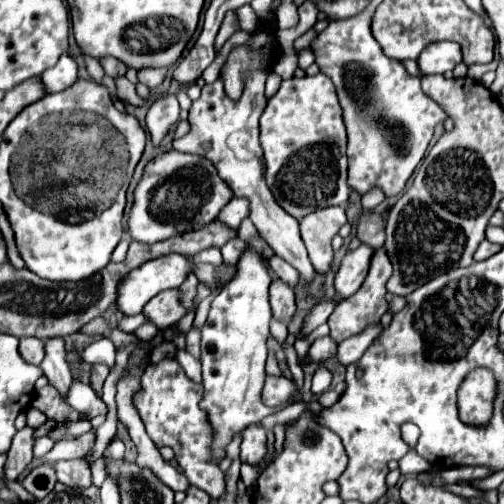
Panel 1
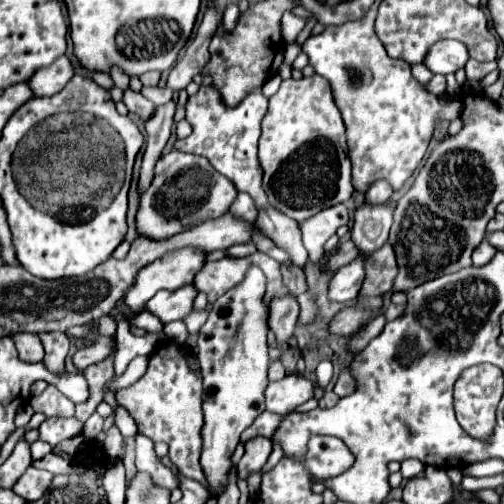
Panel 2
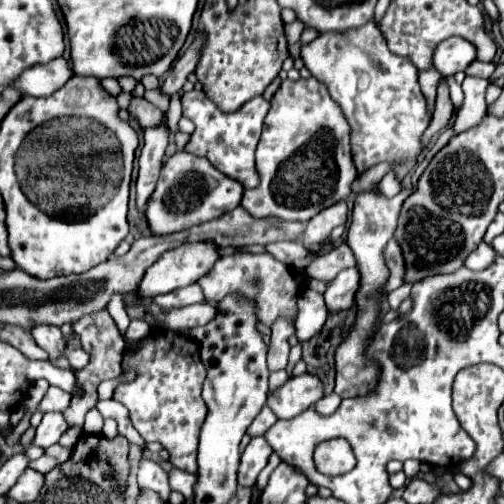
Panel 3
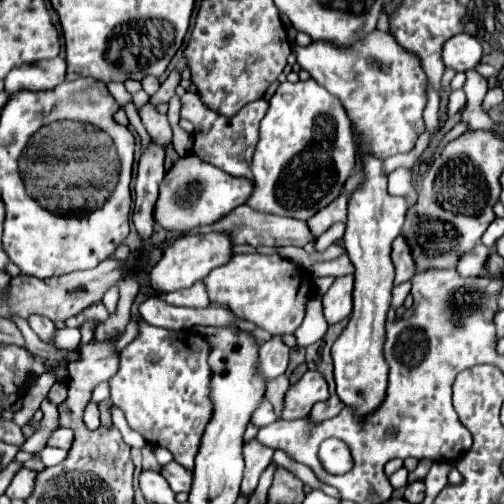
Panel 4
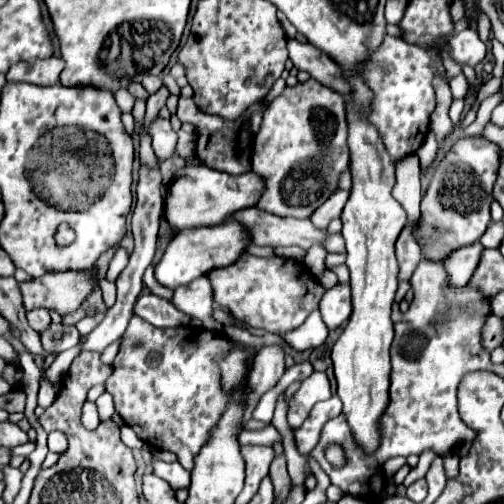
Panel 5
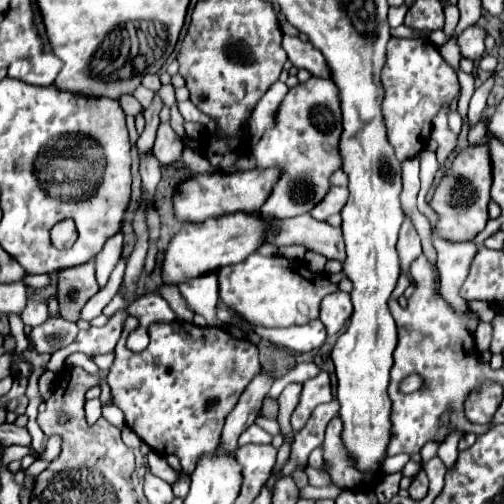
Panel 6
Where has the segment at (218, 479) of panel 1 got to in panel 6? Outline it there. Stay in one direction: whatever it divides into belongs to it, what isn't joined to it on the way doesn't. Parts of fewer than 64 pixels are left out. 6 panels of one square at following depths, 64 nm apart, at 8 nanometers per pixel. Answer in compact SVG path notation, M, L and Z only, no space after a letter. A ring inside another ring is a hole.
M130 316L116 344L116 360L106 378L114 404L124 412L126 424L154 452L176 454L184 474L192 474L196 460L218 446L224 420L236 406L248 380L260 370L258 348L224 328L200 328L190 322L150 324L150 344L142 352L126 348L126 338L140 326Z

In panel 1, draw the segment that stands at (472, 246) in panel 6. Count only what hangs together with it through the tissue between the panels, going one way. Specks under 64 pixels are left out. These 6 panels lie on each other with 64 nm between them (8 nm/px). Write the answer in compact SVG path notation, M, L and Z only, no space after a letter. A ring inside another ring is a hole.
M484 240L480 246L478 246L478 250L476 250L476 256L474 256L474 260L486 260L488 256L492 256L492 254L496 254L496 252L500 252L500 244L492 244L492 242L488 242L488 240Z

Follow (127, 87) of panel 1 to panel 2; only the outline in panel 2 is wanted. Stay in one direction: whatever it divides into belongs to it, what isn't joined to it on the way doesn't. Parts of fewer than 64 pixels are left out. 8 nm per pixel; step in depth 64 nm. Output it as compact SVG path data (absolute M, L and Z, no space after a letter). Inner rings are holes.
M126 88L126 90L124 90L122 102L126 104L128 112L140 114L140 118L142 118L142 120L146 120L146 116L152 116L152 108L156 108L150 100L146 100L140 92L134 92L132 88Z

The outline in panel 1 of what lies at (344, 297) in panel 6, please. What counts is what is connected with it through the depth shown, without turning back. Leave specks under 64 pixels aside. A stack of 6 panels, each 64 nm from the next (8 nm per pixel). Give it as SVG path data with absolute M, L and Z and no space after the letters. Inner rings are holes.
M360 244L356 250L348 252L340 264L340 270L336 272L336 292L340 298L352 296L364 282L368 268L370 268L370 258L374 250L368 244Z

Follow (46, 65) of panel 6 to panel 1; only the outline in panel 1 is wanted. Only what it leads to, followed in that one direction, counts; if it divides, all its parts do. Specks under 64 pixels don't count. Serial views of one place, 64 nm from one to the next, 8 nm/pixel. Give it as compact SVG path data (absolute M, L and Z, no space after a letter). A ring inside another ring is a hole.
M62 54L58 64L42 74L42 82L44 82L48 94L66 90L76 80L78 80L78 66L76 66L76 62L68 54Z

